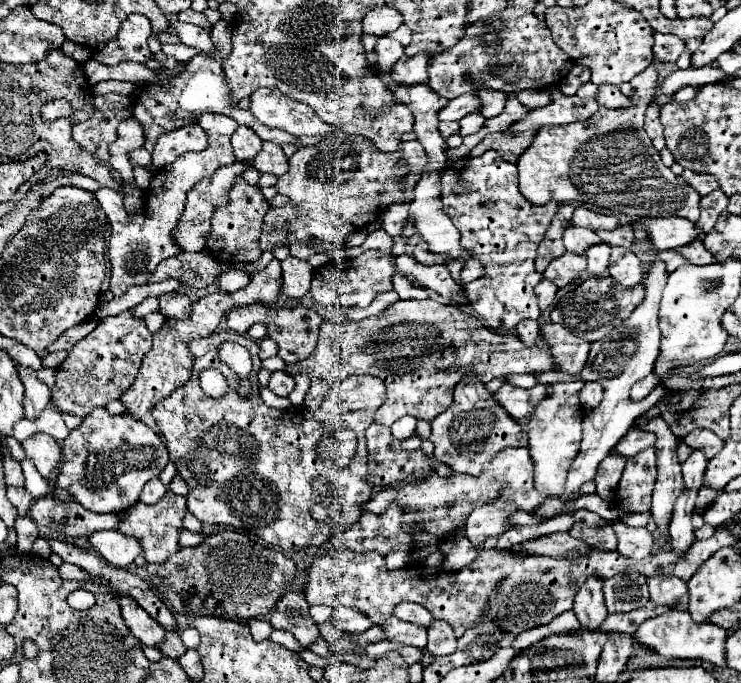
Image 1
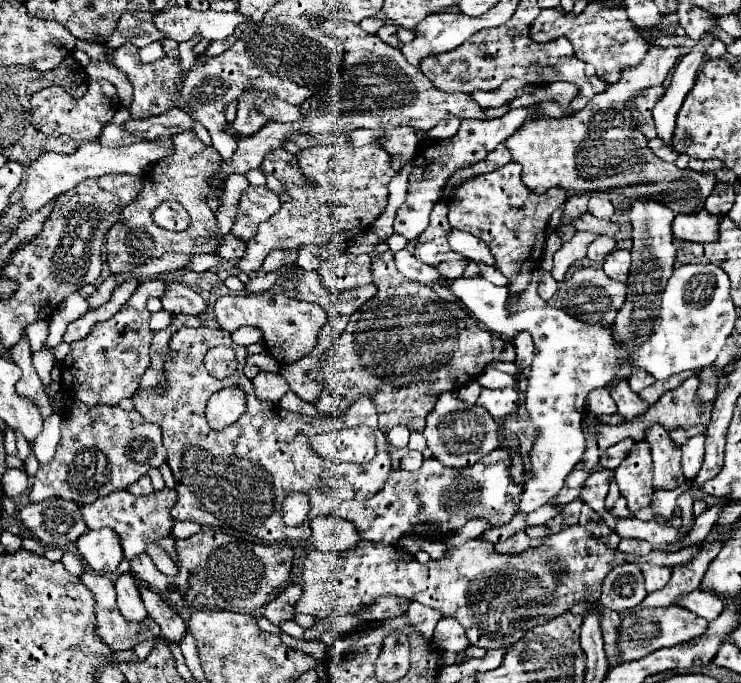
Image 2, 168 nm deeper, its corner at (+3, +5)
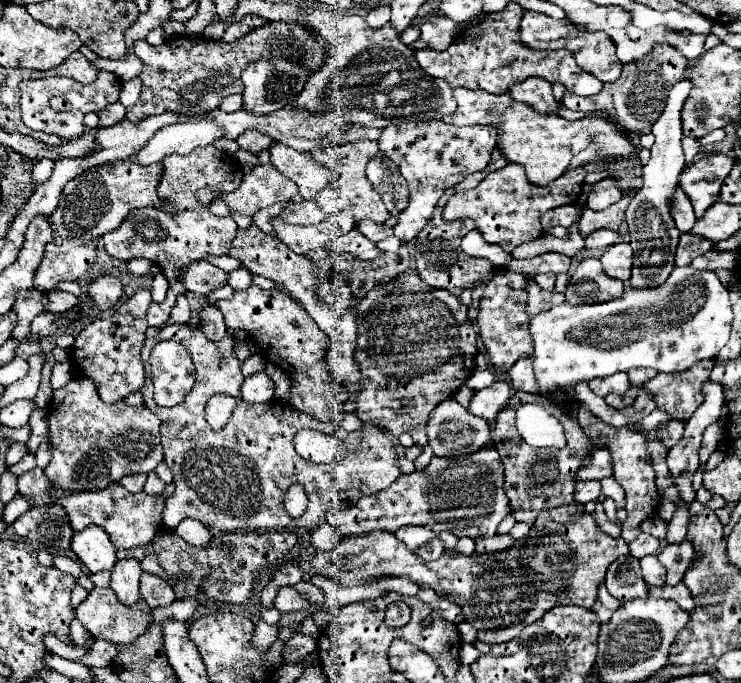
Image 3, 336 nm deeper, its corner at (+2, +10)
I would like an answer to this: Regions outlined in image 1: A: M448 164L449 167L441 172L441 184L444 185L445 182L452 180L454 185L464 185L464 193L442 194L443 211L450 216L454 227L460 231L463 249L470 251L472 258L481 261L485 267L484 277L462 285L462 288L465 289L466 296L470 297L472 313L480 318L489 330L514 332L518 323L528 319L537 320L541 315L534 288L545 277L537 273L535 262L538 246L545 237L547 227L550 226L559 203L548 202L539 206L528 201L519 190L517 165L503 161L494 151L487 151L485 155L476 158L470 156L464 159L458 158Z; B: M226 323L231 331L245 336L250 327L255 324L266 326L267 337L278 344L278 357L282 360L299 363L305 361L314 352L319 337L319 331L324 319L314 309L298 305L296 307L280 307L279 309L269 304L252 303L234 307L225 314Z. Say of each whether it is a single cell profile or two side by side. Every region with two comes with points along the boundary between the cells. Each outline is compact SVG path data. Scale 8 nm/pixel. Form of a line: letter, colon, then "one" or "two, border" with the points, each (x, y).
A: one
B: one

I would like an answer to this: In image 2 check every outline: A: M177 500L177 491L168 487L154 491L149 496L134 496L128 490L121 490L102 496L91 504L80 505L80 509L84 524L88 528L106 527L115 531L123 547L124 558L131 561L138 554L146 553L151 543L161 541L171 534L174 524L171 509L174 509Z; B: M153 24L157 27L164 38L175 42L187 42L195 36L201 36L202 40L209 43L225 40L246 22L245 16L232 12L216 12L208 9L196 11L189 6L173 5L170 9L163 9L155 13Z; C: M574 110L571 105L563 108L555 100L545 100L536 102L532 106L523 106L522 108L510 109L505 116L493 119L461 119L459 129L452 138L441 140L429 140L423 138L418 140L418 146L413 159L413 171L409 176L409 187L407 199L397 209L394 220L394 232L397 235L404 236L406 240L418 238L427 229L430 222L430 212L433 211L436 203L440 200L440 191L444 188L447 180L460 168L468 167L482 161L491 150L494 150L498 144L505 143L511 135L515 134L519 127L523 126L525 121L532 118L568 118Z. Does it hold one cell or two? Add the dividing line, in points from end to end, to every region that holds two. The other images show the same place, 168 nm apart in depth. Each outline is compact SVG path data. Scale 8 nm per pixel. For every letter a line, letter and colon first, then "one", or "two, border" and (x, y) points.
A: one
B: one
C: one

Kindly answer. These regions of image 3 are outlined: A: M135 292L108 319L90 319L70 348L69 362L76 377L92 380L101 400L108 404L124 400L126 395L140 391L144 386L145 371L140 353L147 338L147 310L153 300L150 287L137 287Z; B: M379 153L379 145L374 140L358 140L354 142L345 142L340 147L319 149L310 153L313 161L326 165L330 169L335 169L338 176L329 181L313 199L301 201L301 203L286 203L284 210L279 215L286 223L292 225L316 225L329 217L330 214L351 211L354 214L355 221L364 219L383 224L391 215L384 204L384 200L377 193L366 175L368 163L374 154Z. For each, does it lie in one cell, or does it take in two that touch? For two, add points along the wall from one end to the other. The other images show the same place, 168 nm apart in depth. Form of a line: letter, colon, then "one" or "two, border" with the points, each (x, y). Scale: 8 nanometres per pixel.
A: one
B: one

